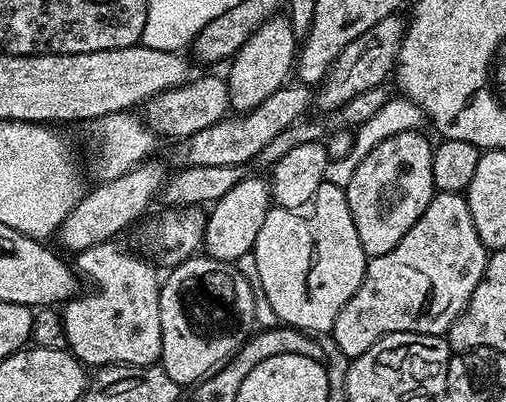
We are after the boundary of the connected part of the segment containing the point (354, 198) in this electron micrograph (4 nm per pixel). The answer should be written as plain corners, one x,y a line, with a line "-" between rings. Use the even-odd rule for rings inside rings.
423,131
403,132
394,134
394,138
386,138
386,142
374,146
374,150
362,160
358,170
354,170
354,178
350,178
346,189
350,202
350,214
354,218
354,226
358,226
358,238
362,242
362,250
369,258
394,250
394,246
402,242
406,230
410,230
410,226
414,226
414,222
422,218
426,206
430,206
434,195
434,174
432,173
434,144
424,135

